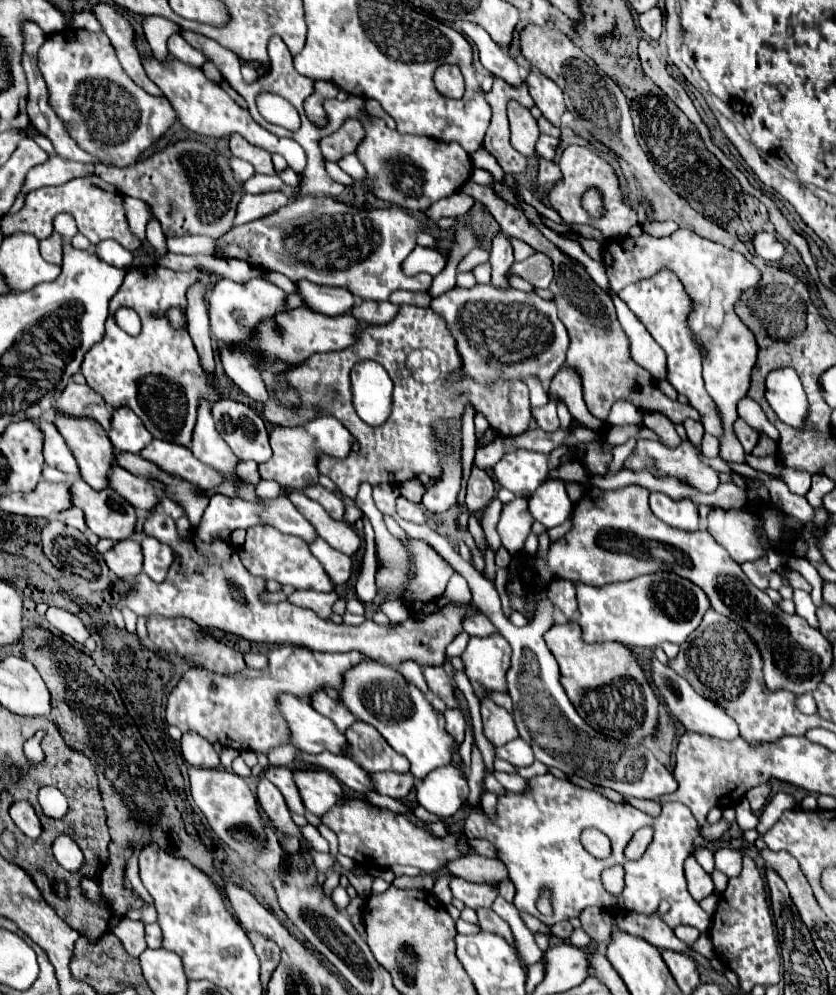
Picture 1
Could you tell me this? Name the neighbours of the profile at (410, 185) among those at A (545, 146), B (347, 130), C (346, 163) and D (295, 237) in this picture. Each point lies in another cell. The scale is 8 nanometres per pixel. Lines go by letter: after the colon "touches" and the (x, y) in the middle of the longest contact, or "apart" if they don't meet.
A: apart
B: touches (363, 138)
C: touches (362, 165)
D: touches (397, 206)

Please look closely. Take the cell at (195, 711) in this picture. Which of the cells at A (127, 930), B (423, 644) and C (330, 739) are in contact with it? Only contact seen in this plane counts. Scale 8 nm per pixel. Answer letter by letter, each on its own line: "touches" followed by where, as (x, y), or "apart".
A: apart
B: touches (318, 650)
C: touches (280, 711)

